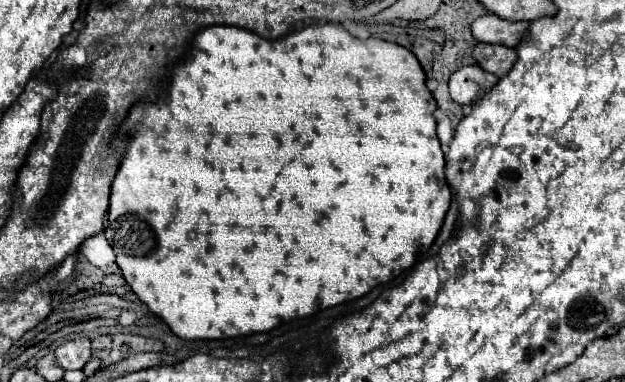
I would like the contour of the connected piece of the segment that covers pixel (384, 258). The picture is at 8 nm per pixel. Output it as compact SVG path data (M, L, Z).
M333 23L318 26L310 25L304 27L303 30L295 30L287 36L287 42L283 38L277 44L275 44L275 40L265 40L257 34L251 34L251 32L243 30L243 28L211 26L211 28L197 34L193 50L188 51L187 62L175 70L173 80L171 80L171 88L165 90L159 96L159 102L139 102L131 110L131 114L127 116L127 122L125 122L127 132L119 134L113 140L113 146L125 146L125 150L127 150L125 158L123 158L115 178L113 178L113 184L111 184L109 224L105 228L105 236L107 236L111 248L115 250L115 256L117 256L117 266L121 268L127 284L137 294L137 298L143 304L147 304L147 308L153 314L161 316L179 338L185 338L185 340L224 340L253 334L253 332L269 332L269 330L277 328L281 322L311 316L319 310L325 310L325 308L337 306L341 302L359 298L359 296L367 294L369 290L373 290L373 286L387 284L387 282L395 280L397 276L401 276L405 270L409 270L415 264L417 256L429 250L429 246L433 244L433 240L437 238L437 234L443 226L443 218L445 218L445 214L449 210L449 204L451 204L451 188L447 186L447 180L445 180L445 160L443 160L439 138L437 138L437 122L435 122L435 116L433 116L435 108L437 108L437 104L435 104L433 94L425 86L425 72L423 72L419 60L415 58L413 52L409 52L407 48L403 48L395 42L381 40L381 38L359 40L359 38L351 36L341 24Z

